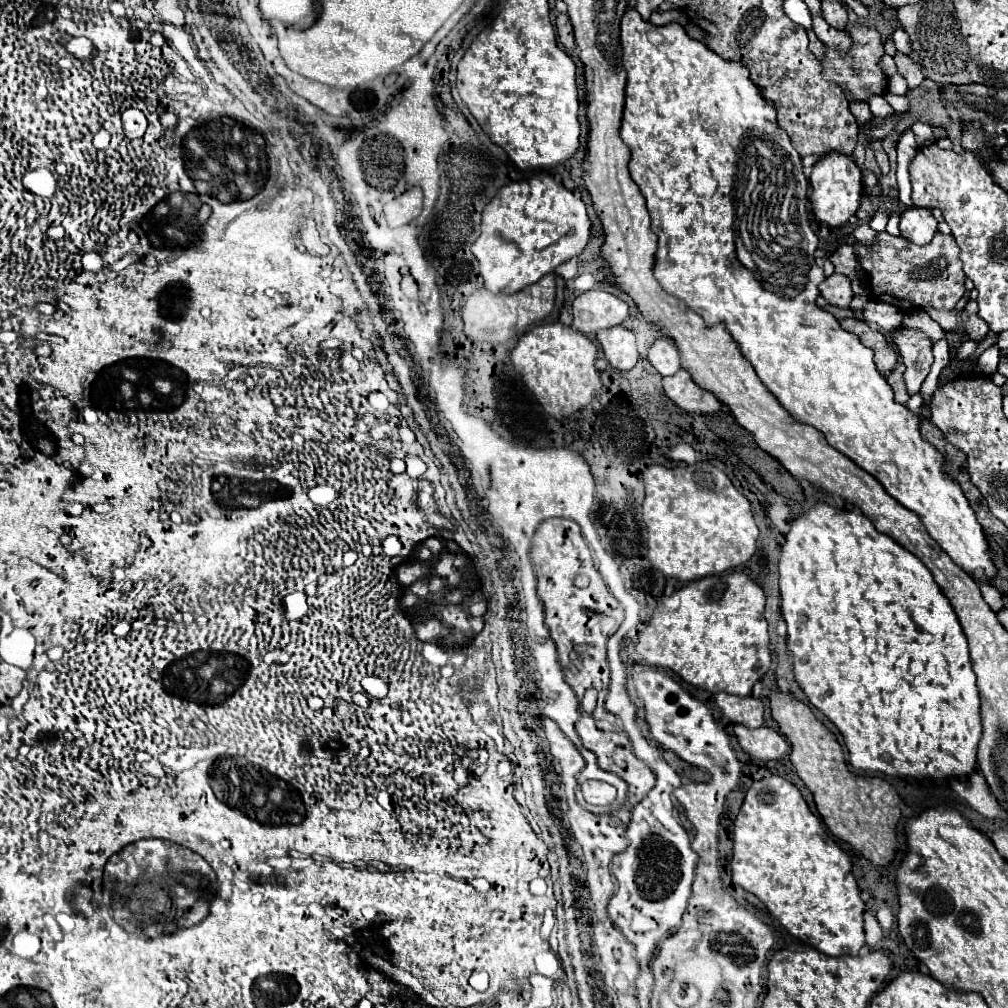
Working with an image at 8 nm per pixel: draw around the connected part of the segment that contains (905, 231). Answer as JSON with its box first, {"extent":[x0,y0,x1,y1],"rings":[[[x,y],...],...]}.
{"extent":[899,207,937,245],"rings":[[[911,207],[901,213],[899,229],[901,229],[901,235],[911,243],[925,245],[937,233],[937,219],[925,207]]]}

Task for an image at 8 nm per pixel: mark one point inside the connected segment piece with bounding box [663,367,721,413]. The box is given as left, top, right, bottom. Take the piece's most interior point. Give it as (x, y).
(680, 388)

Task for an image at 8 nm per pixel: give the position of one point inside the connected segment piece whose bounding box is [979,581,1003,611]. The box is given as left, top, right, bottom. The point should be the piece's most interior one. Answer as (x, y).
(990, 594)

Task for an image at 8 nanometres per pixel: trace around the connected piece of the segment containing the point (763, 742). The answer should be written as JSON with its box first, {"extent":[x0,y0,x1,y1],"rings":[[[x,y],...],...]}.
{"extent":[735,725,791,761],"rings":[[[735,725],[735,735],[741,749],[749,757],[759,761],[777,761],[789,755],[791,751],[785,737],[765,725],[759,729],[747,729],[745,725]]]}

